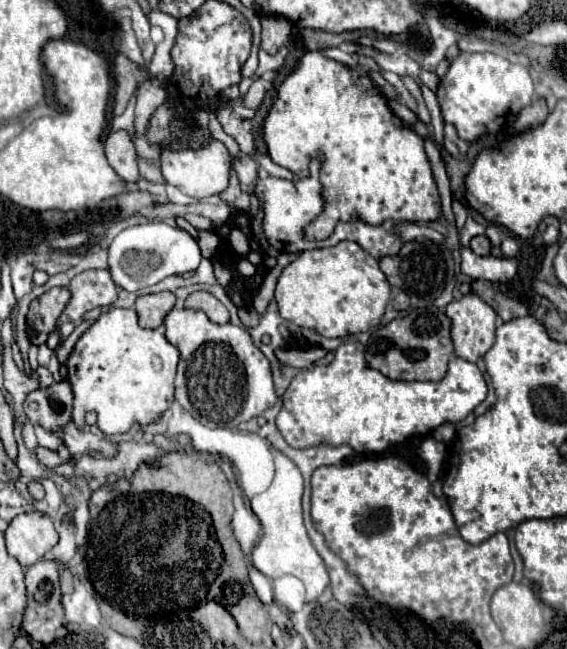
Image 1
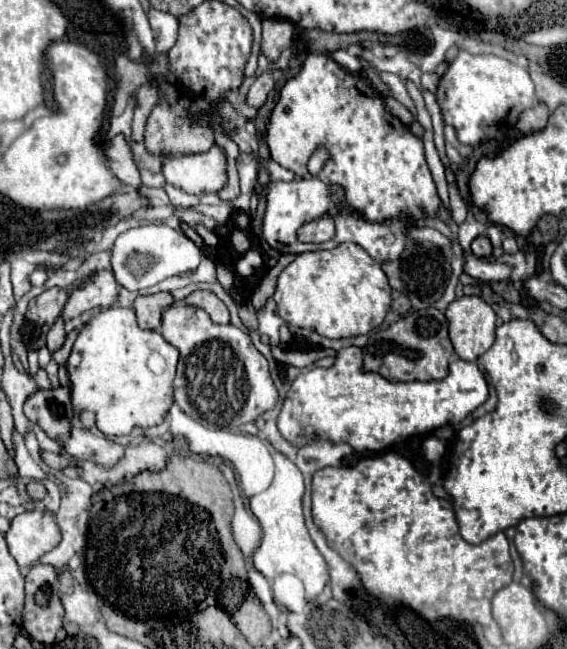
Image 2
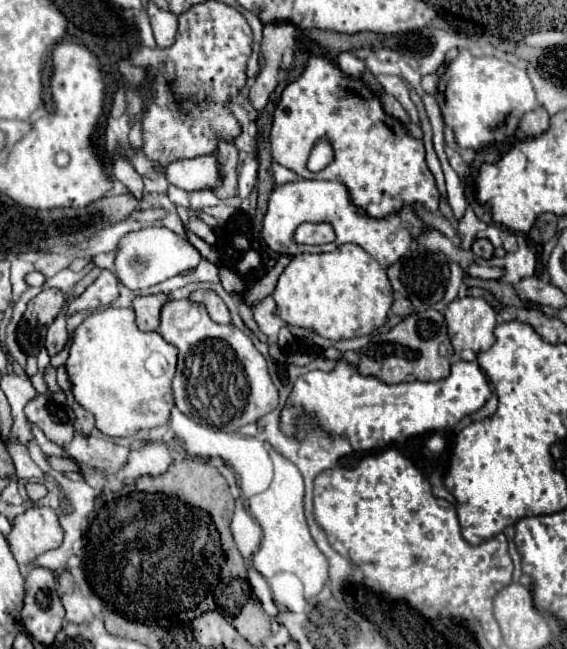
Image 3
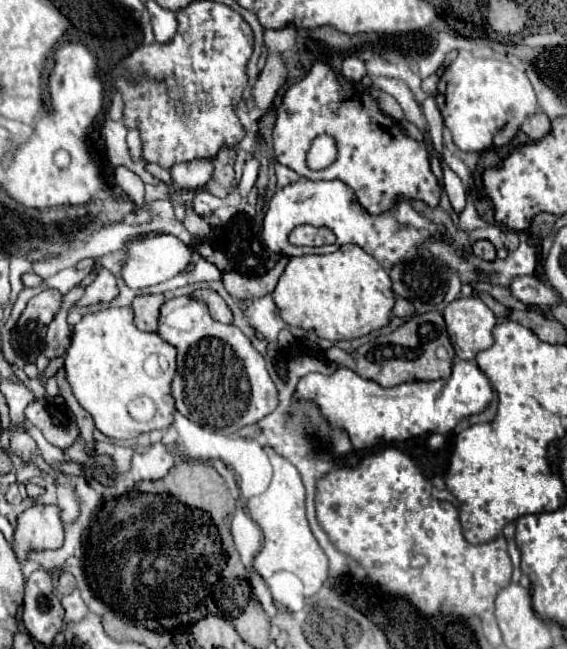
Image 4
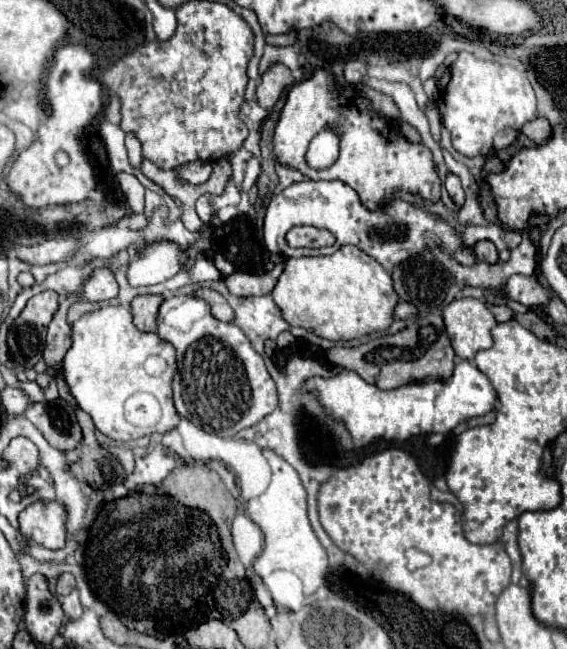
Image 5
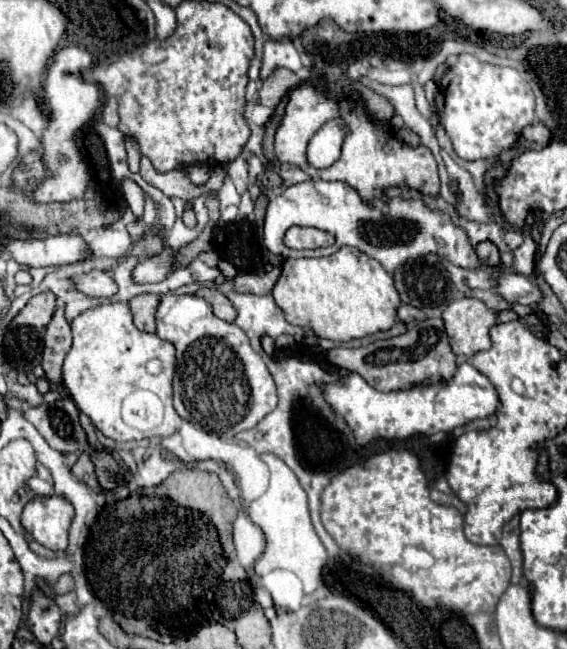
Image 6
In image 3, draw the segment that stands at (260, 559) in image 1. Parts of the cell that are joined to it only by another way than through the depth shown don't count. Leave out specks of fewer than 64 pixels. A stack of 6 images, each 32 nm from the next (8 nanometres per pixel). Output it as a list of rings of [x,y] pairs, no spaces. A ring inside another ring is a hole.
[[[268,446],[268,450],[270,450],[272,462],[274,462],[274,480],[266,492],[252,496],[248,500],[250,512],[258,520],[258,524],[262,526],[262,532],[264,532],[262,546],[254,554],[252,564],[264,578],[272,578],[280,572],[296,574],[304,584],[306,598],[312,598],[312,596],[320,594],[320,590],[324,588],[324,584],[328,580],[330,564],[328,565],[324,554],[314,544],[314,540],[308,532],[308,526],[306,526],[304,506],[302,506],[304,482],[302,482],[300,470],[288,458],[284,458],[270,446]]]

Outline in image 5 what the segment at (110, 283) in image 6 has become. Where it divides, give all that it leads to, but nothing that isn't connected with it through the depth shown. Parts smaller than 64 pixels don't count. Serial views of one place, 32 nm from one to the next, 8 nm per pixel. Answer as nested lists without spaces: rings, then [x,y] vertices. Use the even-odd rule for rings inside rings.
[[[98,268],[84,282],[82,292],[84,292],[84,300],[86,302],[112,300],[114,296],[118,296],[118,284],[116,284],[114,274],[108,268]]]

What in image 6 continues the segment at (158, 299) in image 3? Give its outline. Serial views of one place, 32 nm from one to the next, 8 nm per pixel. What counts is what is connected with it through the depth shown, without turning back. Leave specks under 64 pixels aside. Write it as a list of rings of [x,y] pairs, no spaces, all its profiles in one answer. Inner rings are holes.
[[[144,294],[144,296],[134,296],[130,300],[130,310],[134,314],[134,324],[138,330],[144,332],[156,332],[156,310],[160,304],[160,296],[156,294]]]

